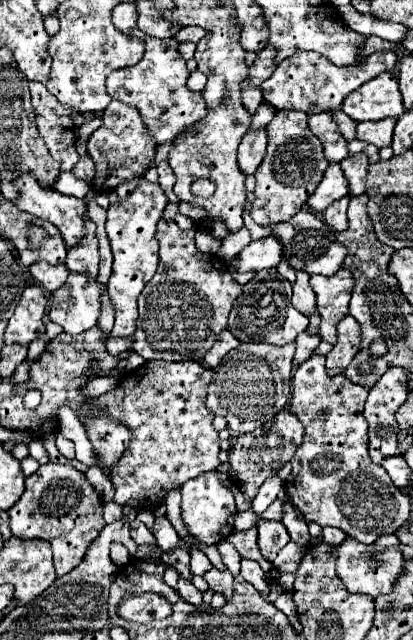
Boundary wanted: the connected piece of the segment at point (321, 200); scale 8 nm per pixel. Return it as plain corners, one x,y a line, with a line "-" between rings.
338,163
328,165
328,171
324,173
324,179
320,181
320,187
316,187
316,191
310,195
308,199
308,207
314,213
324,213
326,207
330,207
334,201
342,199
348,195
348,183
346,177
340,169

